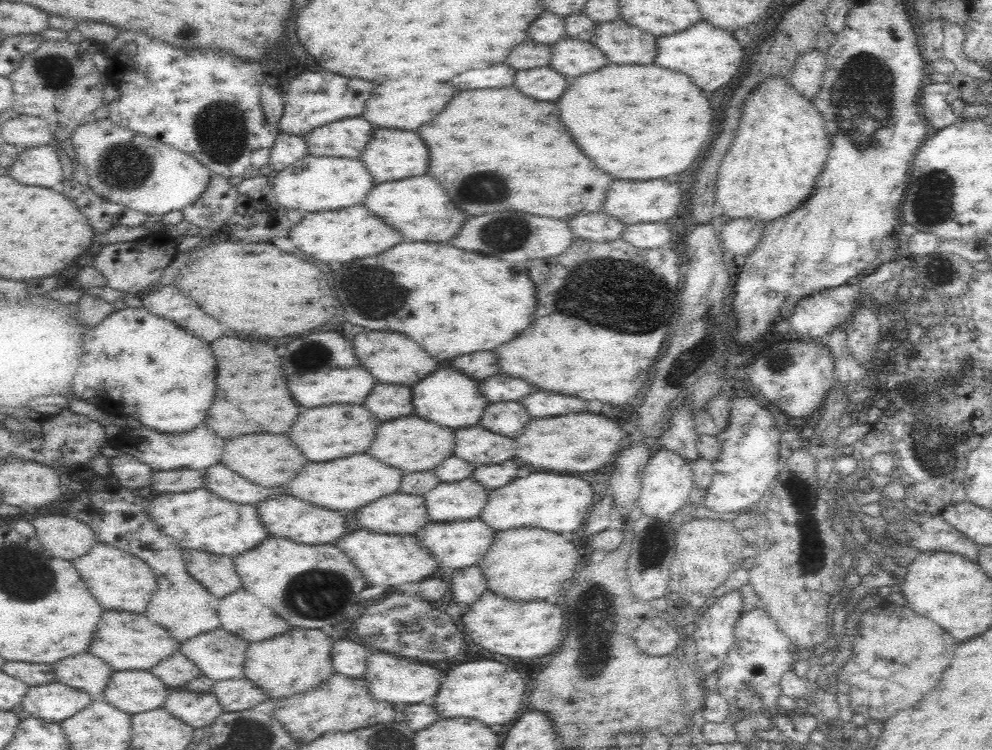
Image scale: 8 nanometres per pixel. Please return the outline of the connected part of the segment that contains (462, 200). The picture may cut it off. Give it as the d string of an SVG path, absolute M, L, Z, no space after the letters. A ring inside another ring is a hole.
M496 88L496 90L474 90L460 92L454 96L444 112L440 112L432 122L418 128L424 144L430 152L428 172L434 176L440 186L446 190L450 202L466 212L468 217L488 214L496 210L496 204L504 204L518 212L528 212L534 216L550 216L556 220L570 220L578 214L596 212L604 204L604 196L612 178L606 172L600 172L592 160L588 160L578 146L568 136L566 128L560 124L554 104L528 100L516 88ZM490 182L486 190L482 184ZM480 190L486 196L480 198ZM494 192L494 200L500 200L492 206L490 194Z

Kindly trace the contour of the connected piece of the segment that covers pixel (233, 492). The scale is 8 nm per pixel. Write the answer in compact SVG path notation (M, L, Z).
M222 464L210 466L210 468L206 468L201 472L202 477L204 477L204 486L202 487L218 494L220 498L236 502L236 504L256 504L260 500L266 500L266 496L284 492L284 488L266 490L262 486L250 484L248 480L244 480L242 476L238 476L232 470L224 468Z

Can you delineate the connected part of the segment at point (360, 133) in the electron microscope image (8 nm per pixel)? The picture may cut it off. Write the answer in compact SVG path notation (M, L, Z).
M360 117L338 120L305 134L307 155L356 158L364 152L372 126Z

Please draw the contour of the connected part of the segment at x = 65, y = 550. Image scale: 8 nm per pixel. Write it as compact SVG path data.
M67 510L60 512L62 516L36 516L30 520L46 553L71 561L76 556L84 556L97 540L88 521L72 518Z

